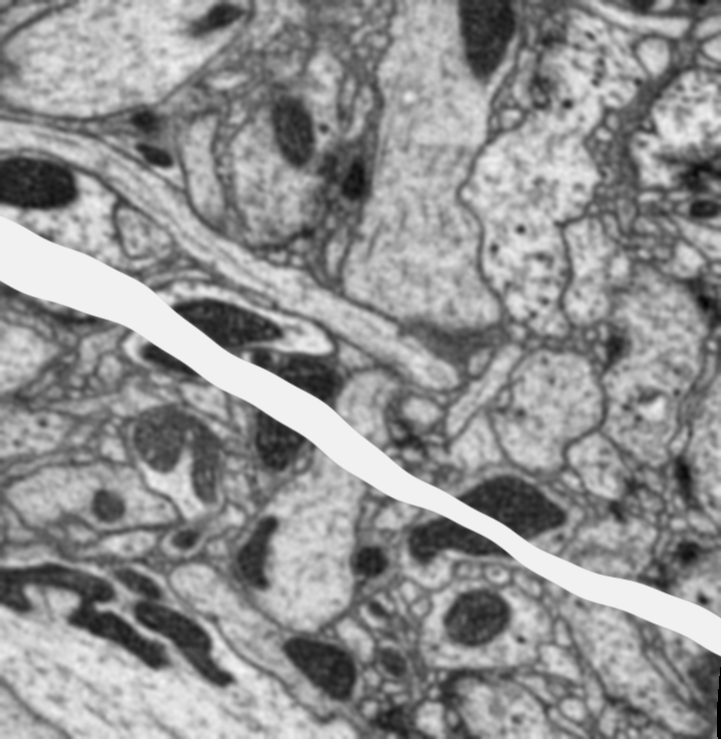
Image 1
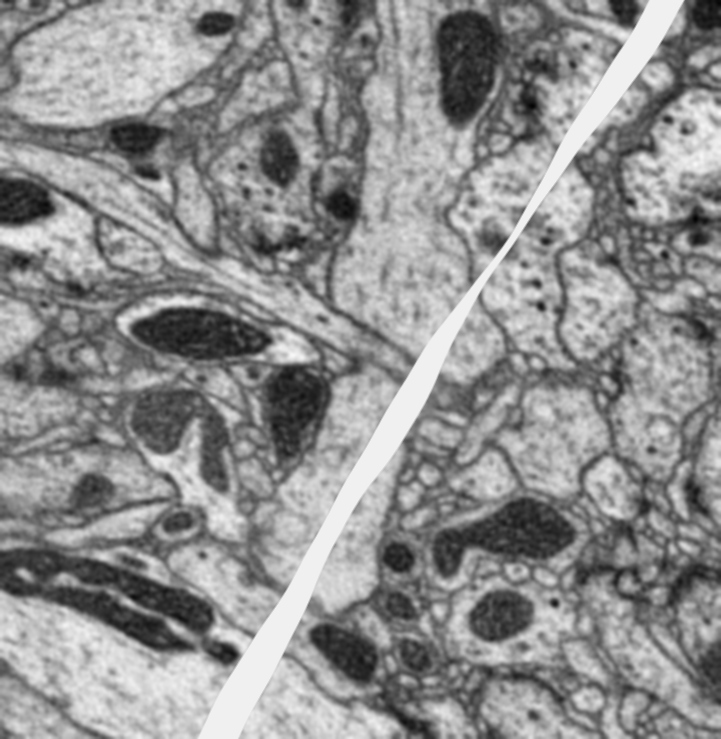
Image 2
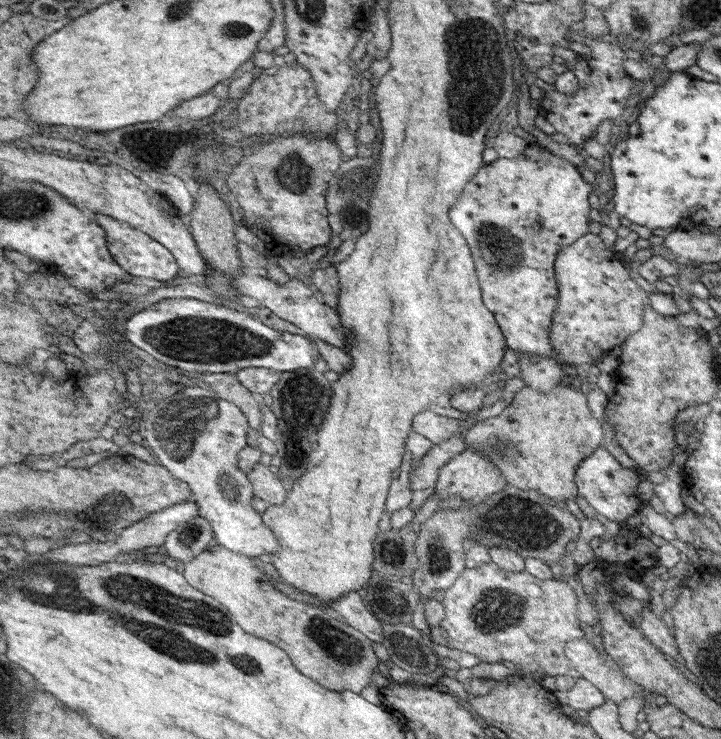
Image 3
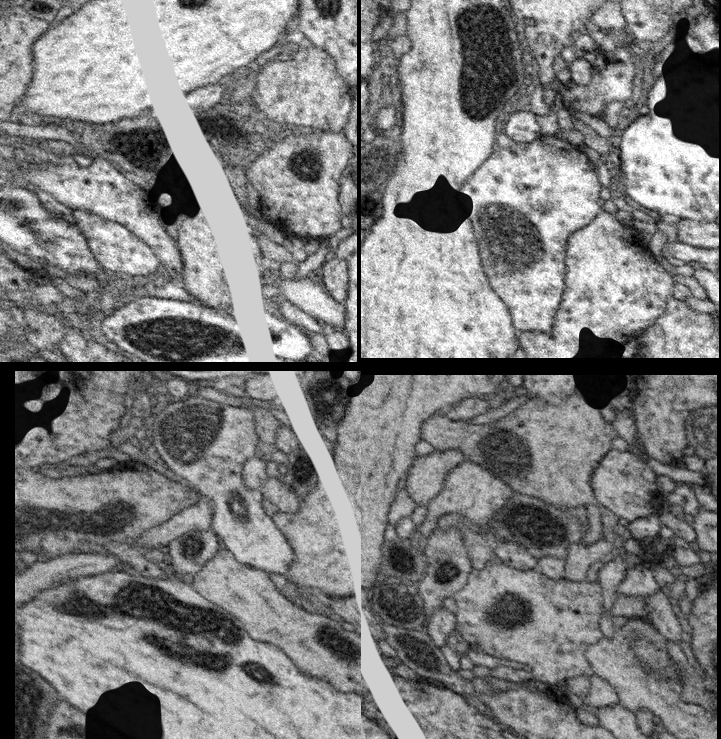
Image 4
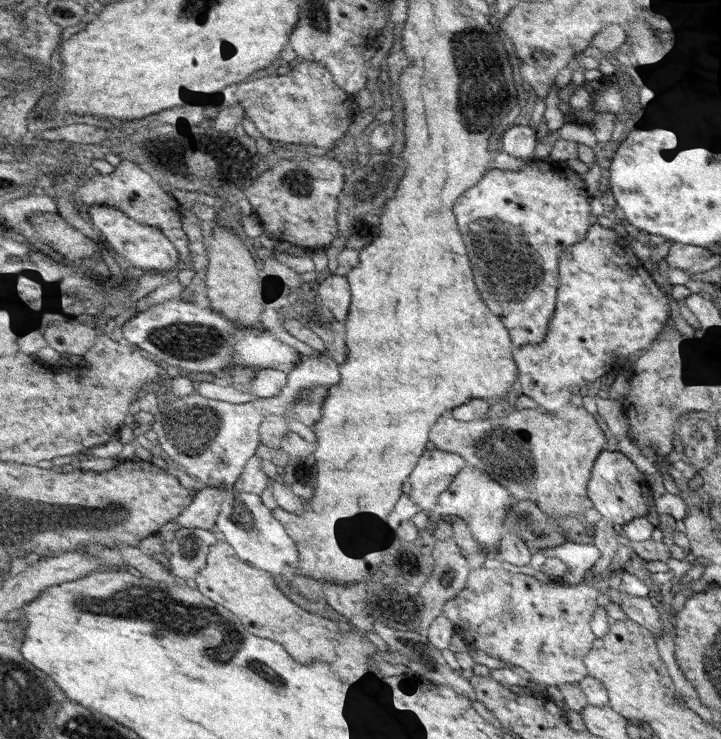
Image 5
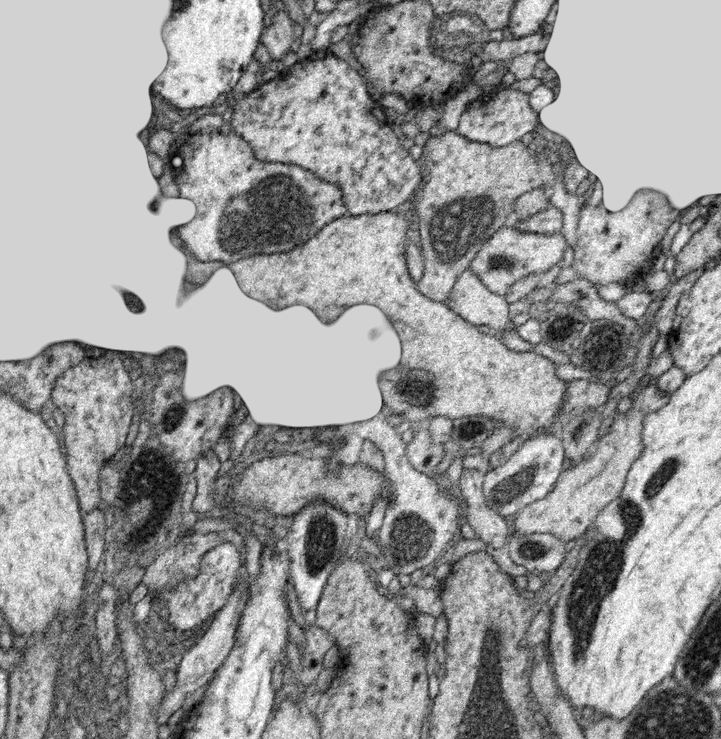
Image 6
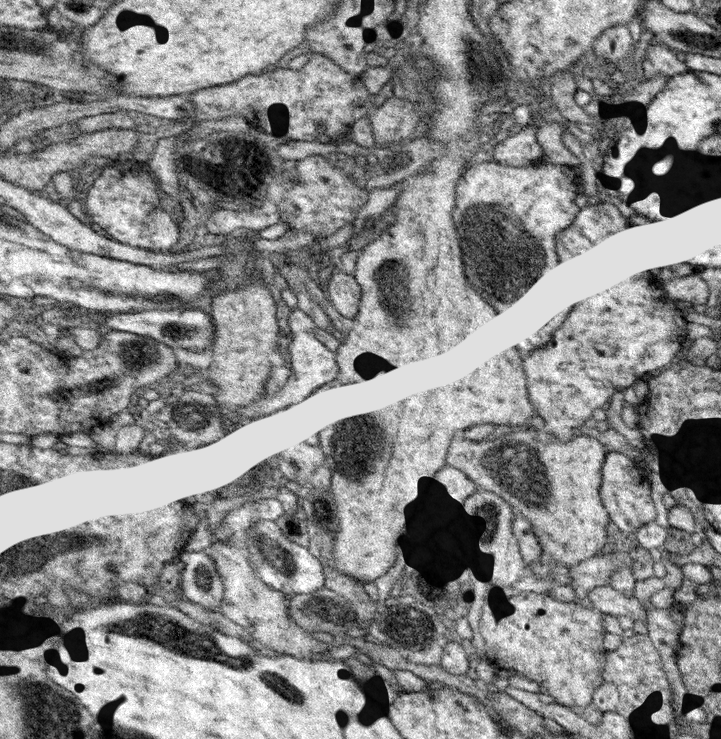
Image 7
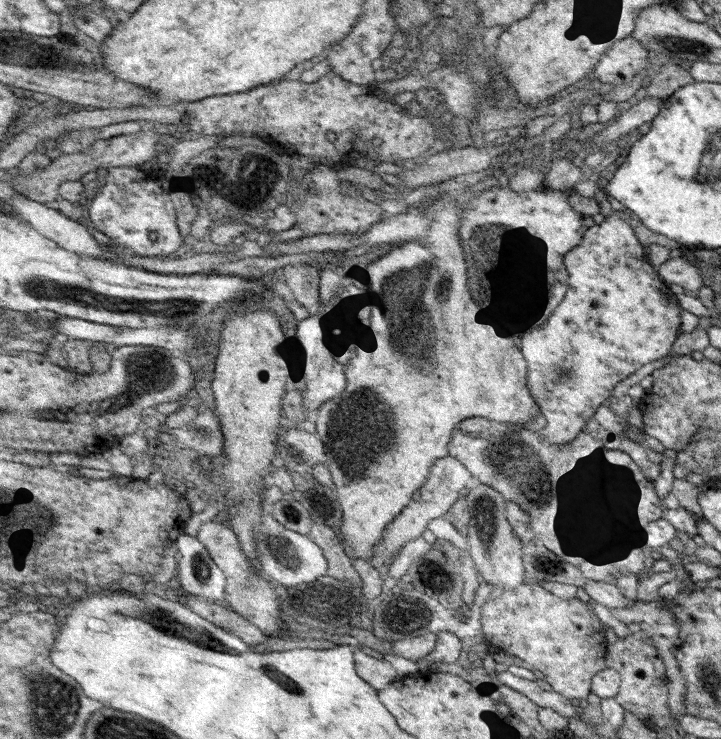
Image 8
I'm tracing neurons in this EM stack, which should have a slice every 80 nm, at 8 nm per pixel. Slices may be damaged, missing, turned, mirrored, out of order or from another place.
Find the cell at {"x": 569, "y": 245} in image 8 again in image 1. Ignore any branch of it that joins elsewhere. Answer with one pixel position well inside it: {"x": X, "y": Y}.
{"x": 528, "y": 183}

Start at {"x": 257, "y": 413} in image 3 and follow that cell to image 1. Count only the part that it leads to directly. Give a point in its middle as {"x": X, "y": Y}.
{"x": 211, "y": 398}

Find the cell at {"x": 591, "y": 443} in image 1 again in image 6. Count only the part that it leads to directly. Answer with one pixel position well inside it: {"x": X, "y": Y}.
{"x": 498, "y": 119}

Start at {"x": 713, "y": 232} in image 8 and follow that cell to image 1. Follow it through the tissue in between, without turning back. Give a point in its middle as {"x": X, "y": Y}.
{"x": 703, "y": 119}

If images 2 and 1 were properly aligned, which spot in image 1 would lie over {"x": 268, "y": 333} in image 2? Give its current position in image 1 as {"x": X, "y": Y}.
{"x": 281, "y": 325}

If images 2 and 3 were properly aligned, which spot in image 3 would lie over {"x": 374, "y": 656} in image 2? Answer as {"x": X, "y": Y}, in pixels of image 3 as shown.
{"x": 363, "y": 649}

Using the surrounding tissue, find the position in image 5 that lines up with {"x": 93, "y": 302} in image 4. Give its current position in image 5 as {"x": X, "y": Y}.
{"x": 114, "y": 303}

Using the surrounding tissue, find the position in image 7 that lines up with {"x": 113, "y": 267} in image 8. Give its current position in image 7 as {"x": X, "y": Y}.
{"x": 109, "y": 259}

